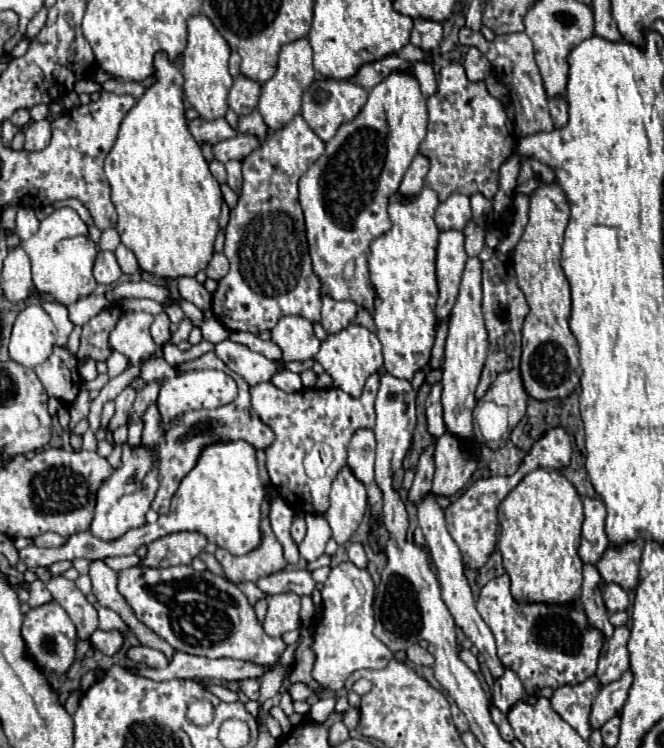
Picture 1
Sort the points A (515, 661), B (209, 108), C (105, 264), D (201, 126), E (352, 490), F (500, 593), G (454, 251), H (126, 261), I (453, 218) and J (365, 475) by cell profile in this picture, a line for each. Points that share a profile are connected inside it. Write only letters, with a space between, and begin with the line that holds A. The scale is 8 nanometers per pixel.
A F
B
C
D
E
G
H
I
J

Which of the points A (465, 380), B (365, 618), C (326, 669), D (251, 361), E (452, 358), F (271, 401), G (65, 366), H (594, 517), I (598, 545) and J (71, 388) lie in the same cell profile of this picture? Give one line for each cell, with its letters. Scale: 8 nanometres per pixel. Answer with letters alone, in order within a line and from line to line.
A E
B C
D
F
G J
H I

